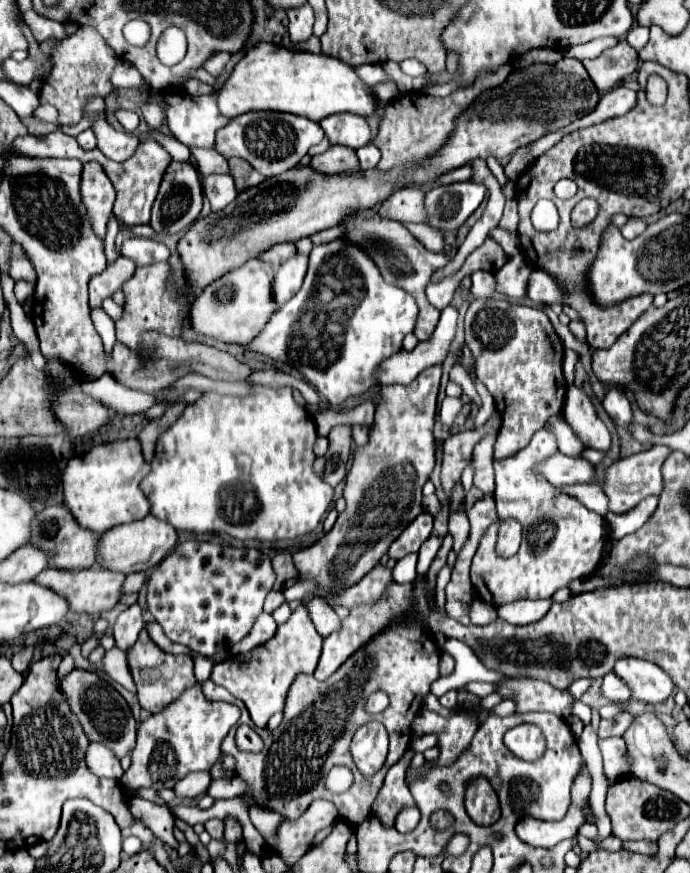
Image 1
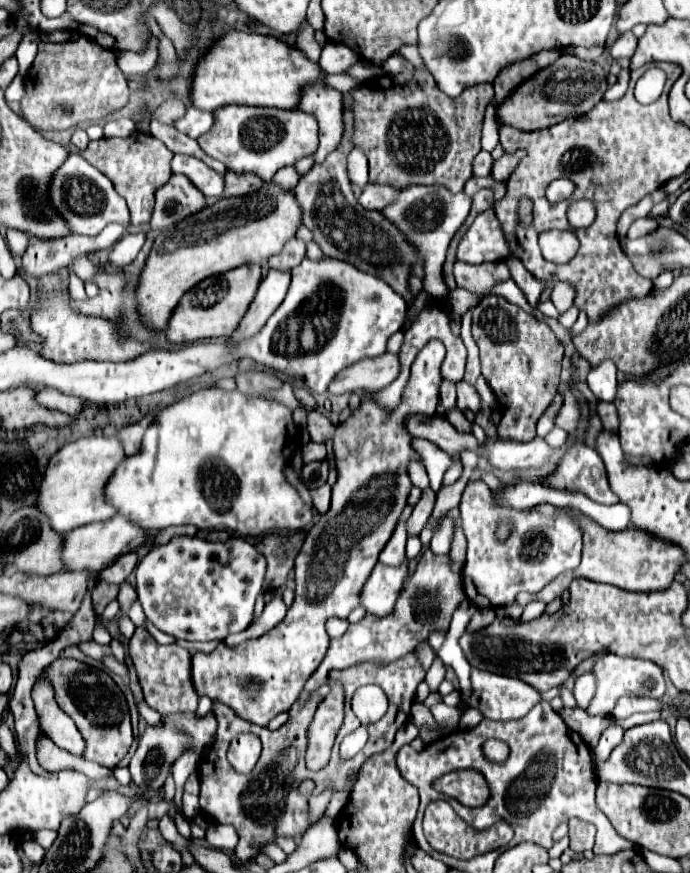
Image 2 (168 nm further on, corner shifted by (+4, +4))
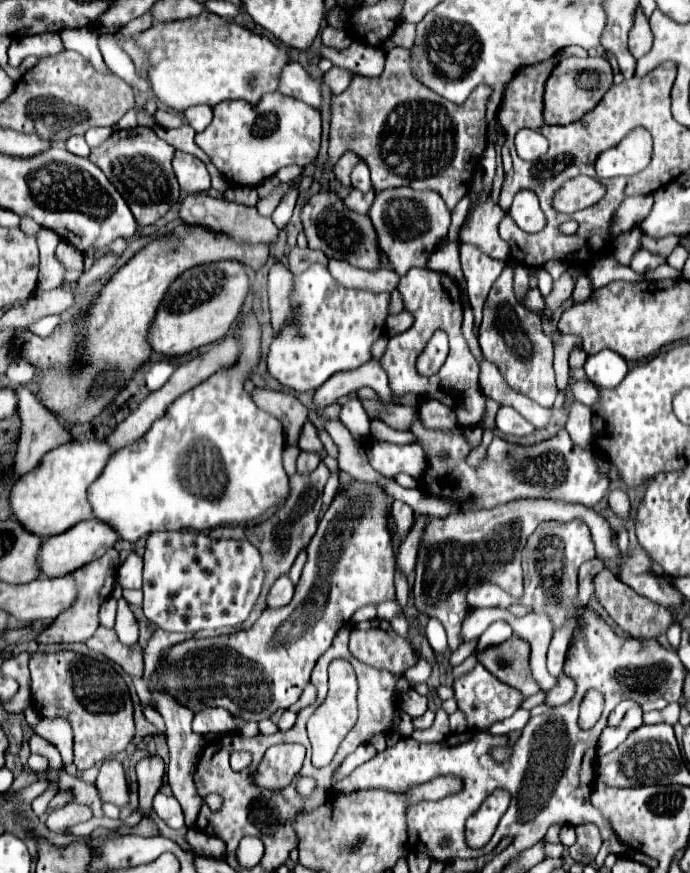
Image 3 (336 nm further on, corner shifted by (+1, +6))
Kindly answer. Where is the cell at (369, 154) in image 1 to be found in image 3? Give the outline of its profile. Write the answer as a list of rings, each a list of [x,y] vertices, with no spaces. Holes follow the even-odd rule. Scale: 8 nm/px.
[[[360,160],[352,168],[352,186],[358,188],[360,192],[368,192],[372,188],[372,184],[370,184],[370,170],[368,170],[368,166],[366,166],[364,160]]]

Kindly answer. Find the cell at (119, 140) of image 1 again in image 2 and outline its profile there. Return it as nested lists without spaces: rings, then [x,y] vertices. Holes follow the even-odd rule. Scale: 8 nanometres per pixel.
[[[121,118],[105,124],[105,138],[127,138],[135,130],[133,120]]]

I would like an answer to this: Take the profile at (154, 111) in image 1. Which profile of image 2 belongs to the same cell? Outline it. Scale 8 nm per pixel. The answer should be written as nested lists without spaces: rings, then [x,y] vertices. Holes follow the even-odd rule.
[[[153,118],[153,120],[151,120],[151,136],[159,138],[159,140],[161,140],[171,152],[175,152],[175,154],[189,154],[189,156],[195,156],[195,158],[203,160],[209,168],[213,168],[215,172],[219,172],[221,176],[225,176],[225,166],[223,166],[221,162],[209,158],[193,138],[181,134],[177,128],[167,126],[167,124],[161,124],[159,120]]]

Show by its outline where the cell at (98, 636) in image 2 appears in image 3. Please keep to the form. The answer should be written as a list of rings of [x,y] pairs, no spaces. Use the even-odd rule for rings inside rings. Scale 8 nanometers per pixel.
[[[108,598],[102,606],[100,606],[100,624],[106,626],[106,628],[112,628],[114,626],[114,616],[116,616],[116,600]]]

